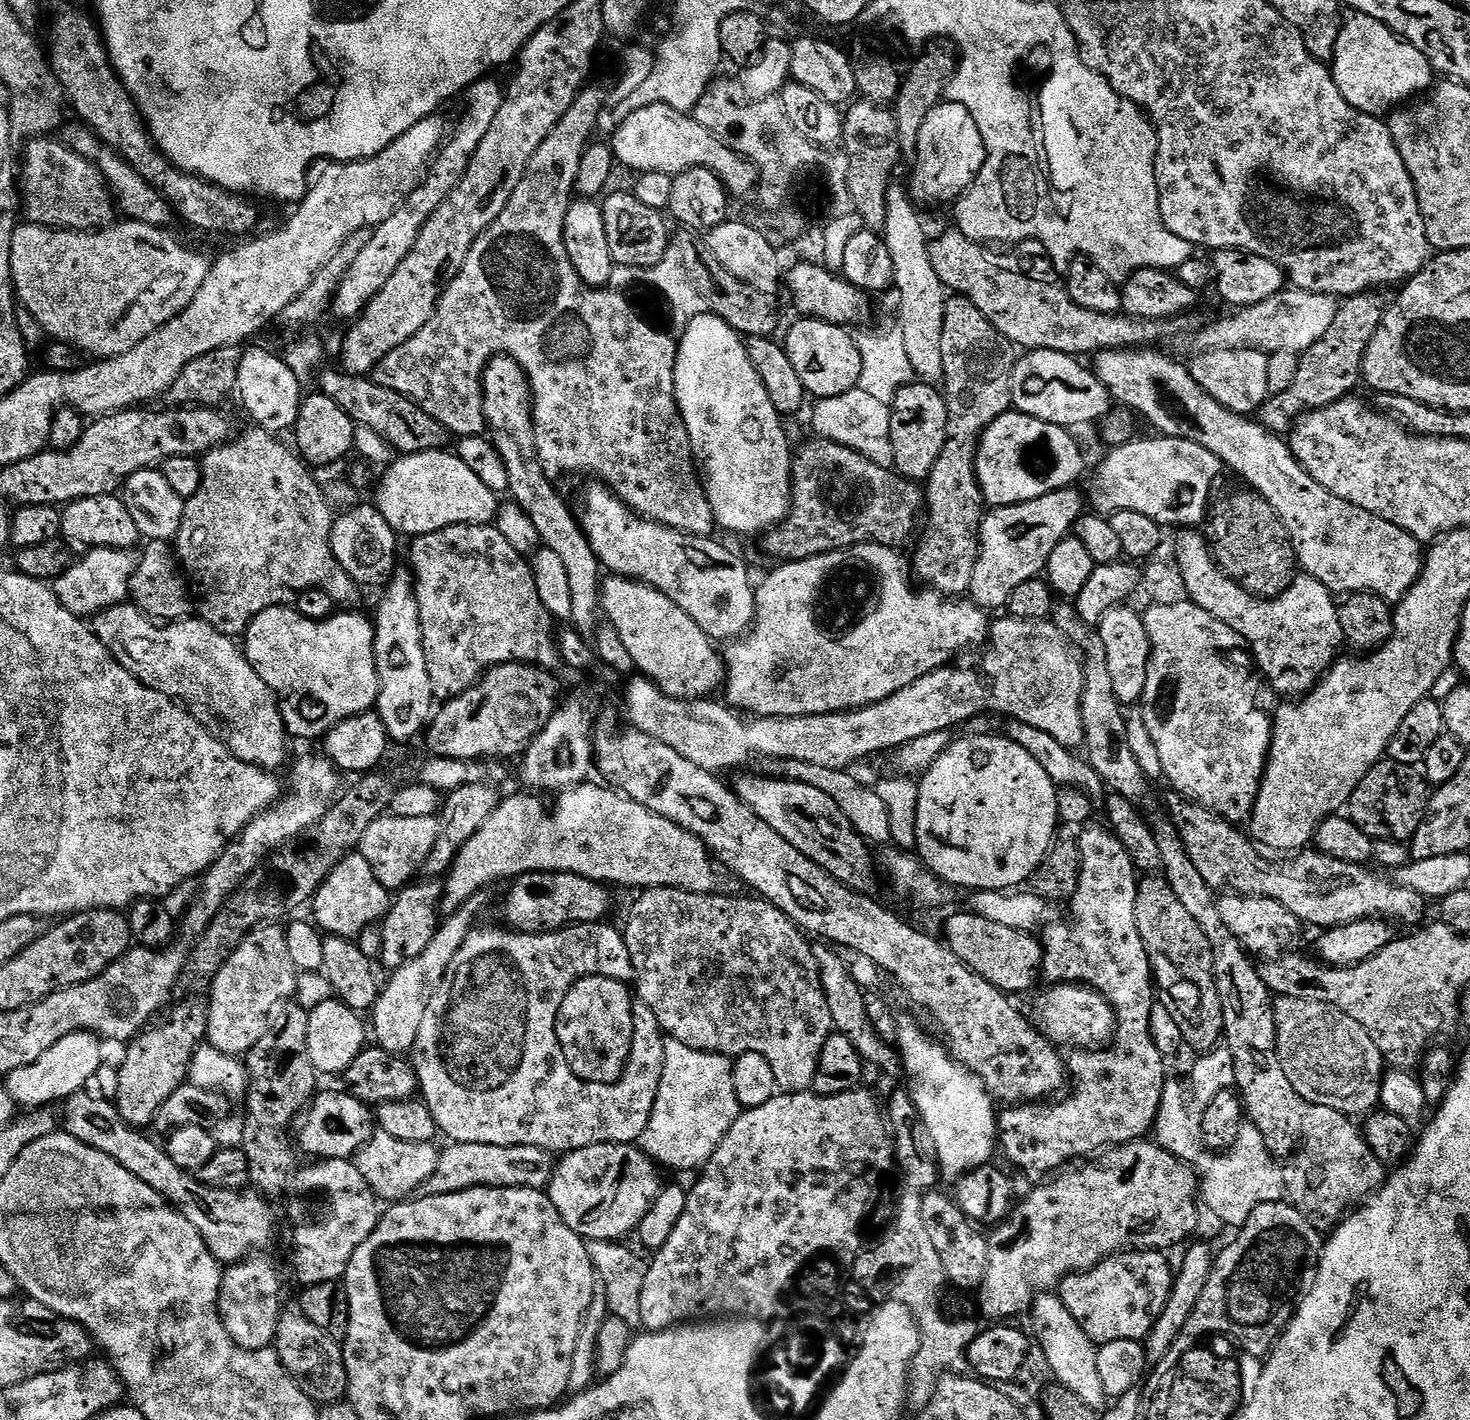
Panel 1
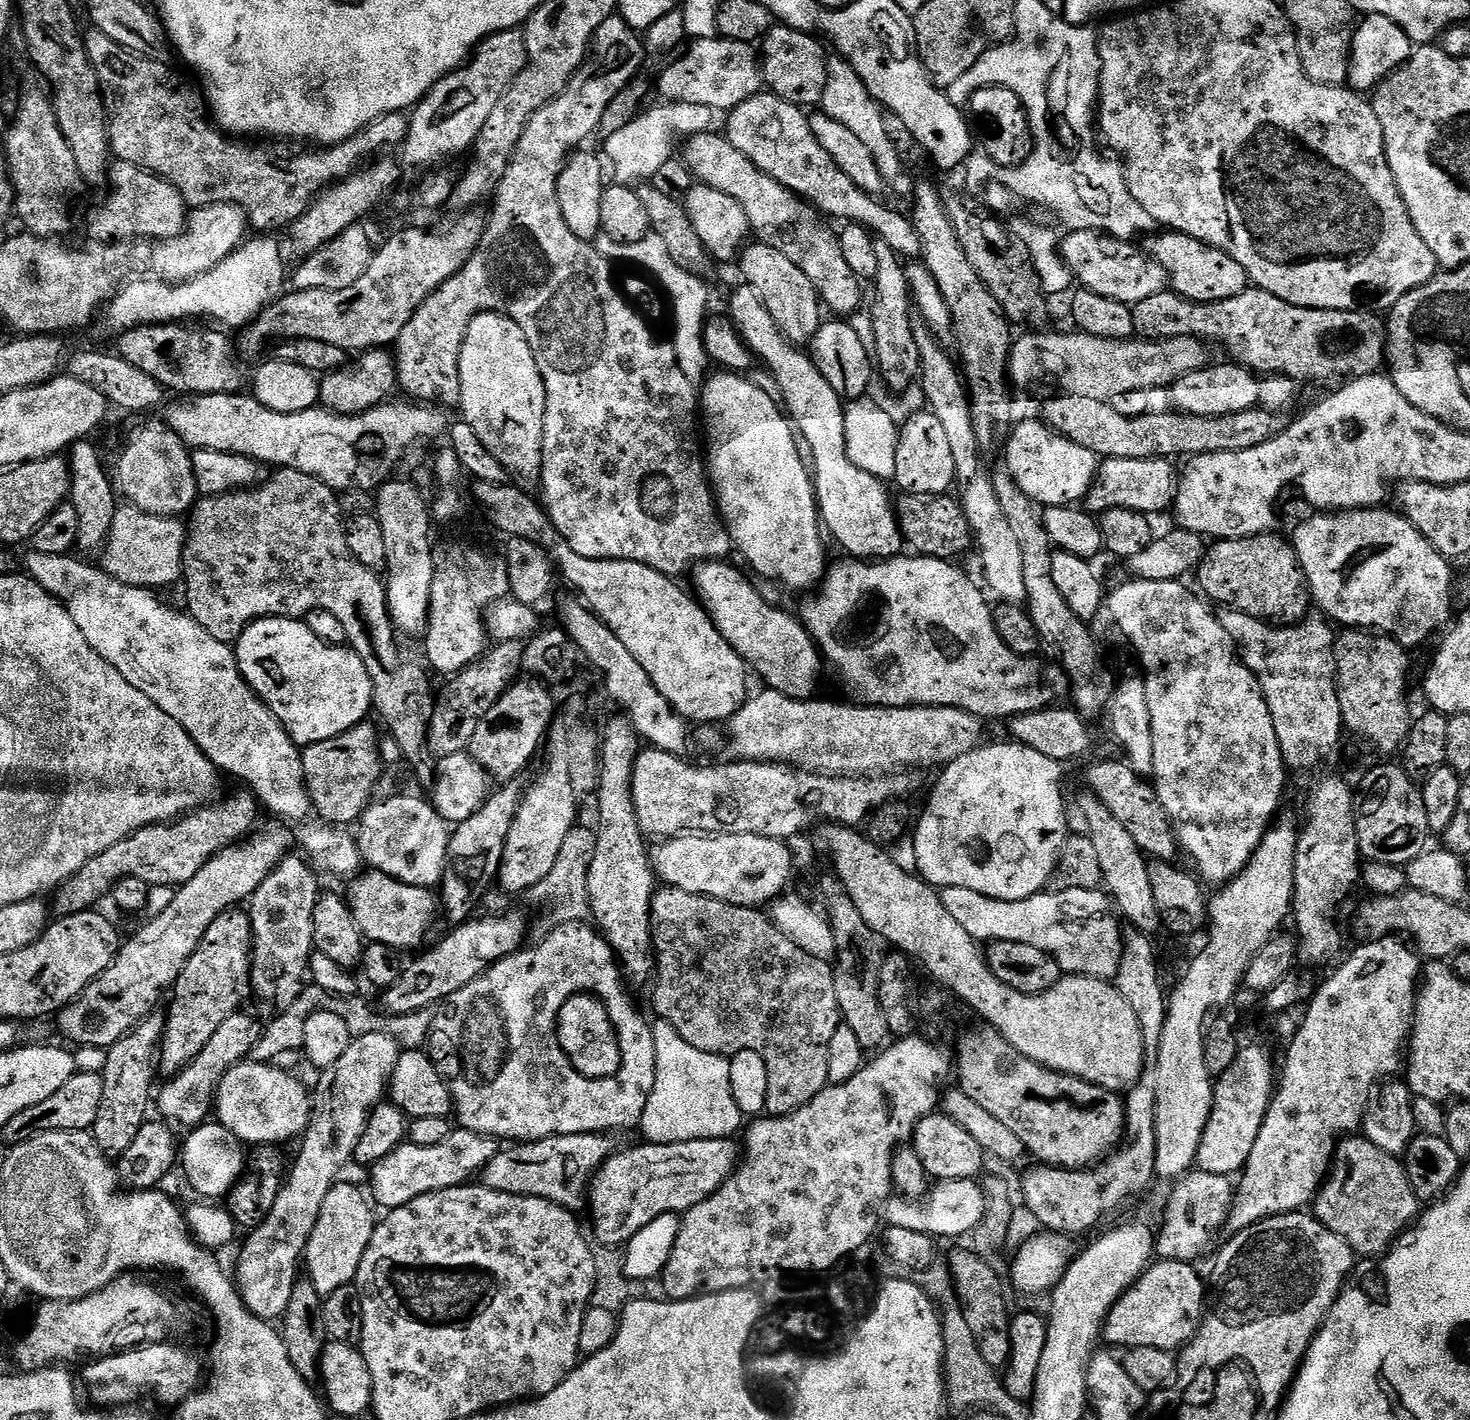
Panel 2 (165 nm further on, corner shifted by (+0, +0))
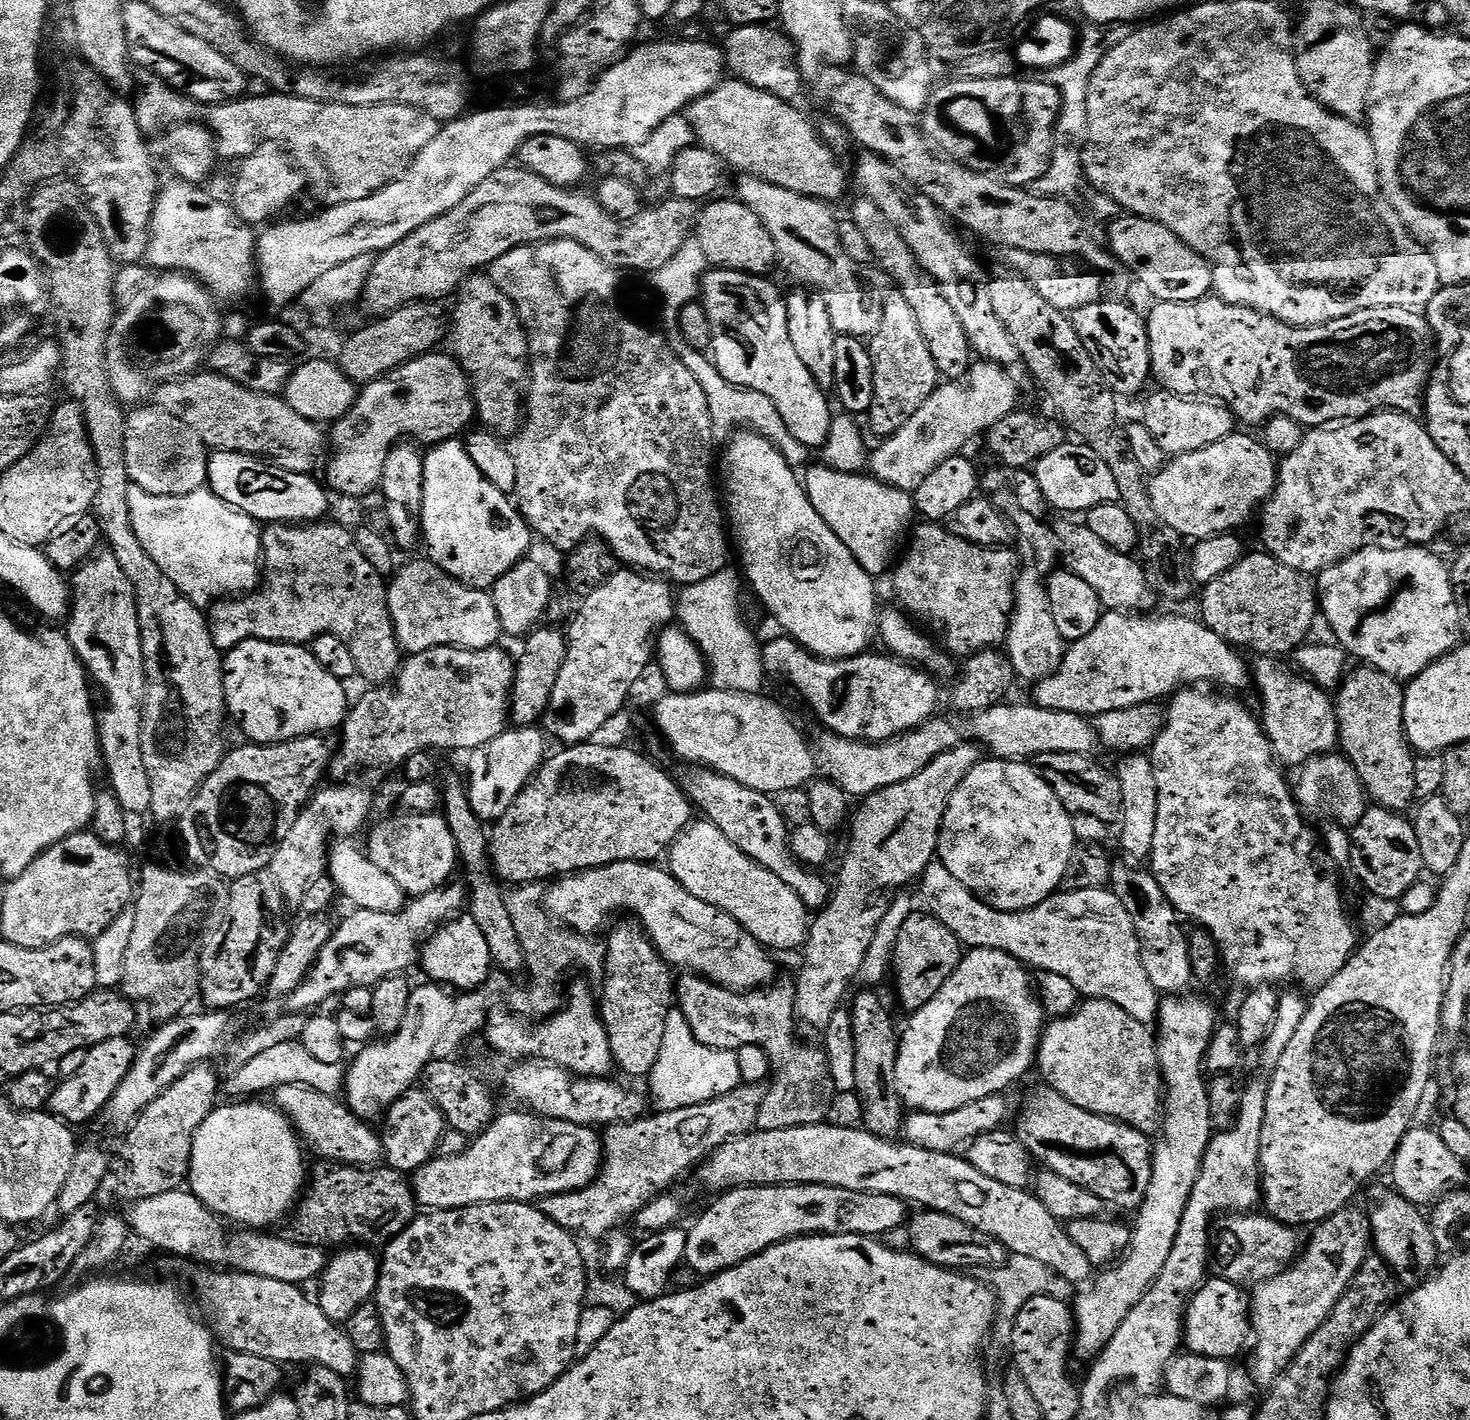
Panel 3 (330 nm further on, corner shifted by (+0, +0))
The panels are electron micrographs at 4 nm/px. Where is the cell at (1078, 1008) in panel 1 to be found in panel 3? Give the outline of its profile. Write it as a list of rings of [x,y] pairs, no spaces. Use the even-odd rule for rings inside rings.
[[[1088,998],[1079,1006],[1072,1009],[1071,1012],[1061,1015],[1059,1018],[1047,1025],[1043,1036],[1040,1038],[1040,1050],[1038,1053],[1038,1072],[1045,1076],[1047,1087],[1053,1088],[1055,1092],[1061,1092],[1063,1096],[1077,1104],[1097,1112],[1100,1116],[1110,1116],[1115,1120],[1123,1120],[1125,1123],[1140,1129],[1145,1134],[1152,1134],[1152,1131],[1159,1129],[1162,1124],[1162,1105],[1166,1100],[1166,1089],[1164,1086],[1164,1077],[1160,1070],[1160,1054],[1158,1051],[1158,1040],[1154,1035],[1153,1029],[1147,1024],[1143,1024],[1131,1016],[1122,1006],[1113,1002],[1113,1000],[1103,1000],[1101,998]]]

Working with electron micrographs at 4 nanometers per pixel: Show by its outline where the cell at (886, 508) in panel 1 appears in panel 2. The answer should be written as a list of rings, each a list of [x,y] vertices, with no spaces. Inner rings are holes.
[[[901,495],[895,501],[896,521],[900,523],[900,532],[904,536],[905,545],[913,553],[921,556],[933,556],[939,560],[955,561],[969,547],[973,547],[970,522],[966,522],[966,514],[962,510],[959,499],[951,495],[943,496],[910,496]]]

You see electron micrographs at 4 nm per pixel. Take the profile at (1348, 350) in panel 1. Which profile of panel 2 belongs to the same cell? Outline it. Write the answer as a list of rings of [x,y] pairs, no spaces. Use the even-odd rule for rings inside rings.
[[[1067,394],[1048,401],[1044,406],[1043,423],[1070,442],[1090,450],[1098,458],[1138,458],[1139,460],[1170,460],[1176,456],[1191,458],[1202,454],[1222,454],[1238,450],[1254,450],[1262,442],[1270,442],[1286,427],[1283,415],[1266,412],[1257,406],[1229,416],[1185,416],[1175,410],[1162,414],[1123,417],[1111,403]]]

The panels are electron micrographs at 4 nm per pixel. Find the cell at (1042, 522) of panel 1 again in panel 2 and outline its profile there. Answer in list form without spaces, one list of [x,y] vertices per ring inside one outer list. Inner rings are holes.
[[[1114,458],[1099,465],[1096,480],[1086,497],[1087,511],[1101,514],[1111,508],[1125,508],[1145,514],[1164,512],[1173,507],[1176,499],[1178,472],[1170,460],[1139,460],[1138,458]]]

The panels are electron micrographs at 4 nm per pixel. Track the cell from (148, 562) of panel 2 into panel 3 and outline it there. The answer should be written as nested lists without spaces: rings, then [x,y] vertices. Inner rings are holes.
[[[133,486],[130,518],[146,552],[187,596],[226,598],[257,587],[264,551],[261,525],[207,487],[190,493],[160,495]]]

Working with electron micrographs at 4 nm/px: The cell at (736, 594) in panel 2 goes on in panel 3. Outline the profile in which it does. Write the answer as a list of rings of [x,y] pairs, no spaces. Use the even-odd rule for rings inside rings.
[[[787,634],[781,637],[781,640],[772,640],[768,645],[767,643],[763,645],[765,669],[769,673],[777,672],[778,675],[785,676],[798,691],[804,694],[817,714],[836,731],[833,733],[839,737],[869,742],[889,740],[891,736],[901,736],[903,732],[920,727],[937,711],[936,703],[940,700],[940,692],[932,681],[933,673],[915,663],[891,654],[825,658],[815,652],[809,652],[799,641]]]

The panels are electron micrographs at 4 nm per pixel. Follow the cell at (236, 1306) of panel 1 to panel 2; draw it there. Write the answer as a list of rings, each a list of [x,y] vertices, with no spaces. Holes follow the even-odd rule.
[[[370,1033],[366,1034],[364,1037],[355,1038],[353,1039],[352,1045],[346,1050],[346,1054],[342,1054],[342,1058],[338,1058],[338,1062],[334,1062],[334,1066],[323,1069],[323,1071],[319,1073],[320,1081],[317,1082],[316,1088],[314,1084],[314,1091],[311,1093],[312,1117],[308,1123],[308,1129],[304,1132],[302,1139],[299,1141],[299,1144],[301,1143],[300,1153],[297,1154],[296,1161],[294,1159],[291,1161],[290,1171],[287,1173],[284,1187],[281,1188],[278,1194],[278,1202],[274,1202],[274,1210],[270,1210],[270,1214],[266,1214],[266,1218],[257,1228],[253,1228],[247,1233],[248,1241],[245,1242],[244,1249],[240,1252],[240,1265],[237,1266],[236,1272],[234,1271],[236,1287],[240,1289],[240,1297],[243,1298],[244,1305],[258,1318],[269,1322],[279,1321],[284,1315],[286,1306],[290,1306],[290,1294],[294,1294],[294,1286],[298,1279],[298,1273],[296,1273],[296,1271],[299,1270],[300,1264],[302,1268],[302,1261],[305,1259],[308,1250],[308,1240],[314,1234],[314,1226],[318,1226],[318,1214],[322,1210],[322,1202],[326,1202],[326,1194],[330,1194],[330,1190],[338,1183],[341,1177],[343,1177],[340,1175],[343,1174],[344,1167],[350,1162],[353,1163],[356,1155],[356,1147],[360,1145],[360,1139],[364,1137],[364,1131],[368,1125],[368,1113],[376,1109],[377,1104],[385,1099],[386,1081],[392,1077],[392,1070],[398,1062],[402,1051],[402,1045],[399,1043],[401,1043],[401,1041],[397,1039],[397,1037],[386,1033]]]

